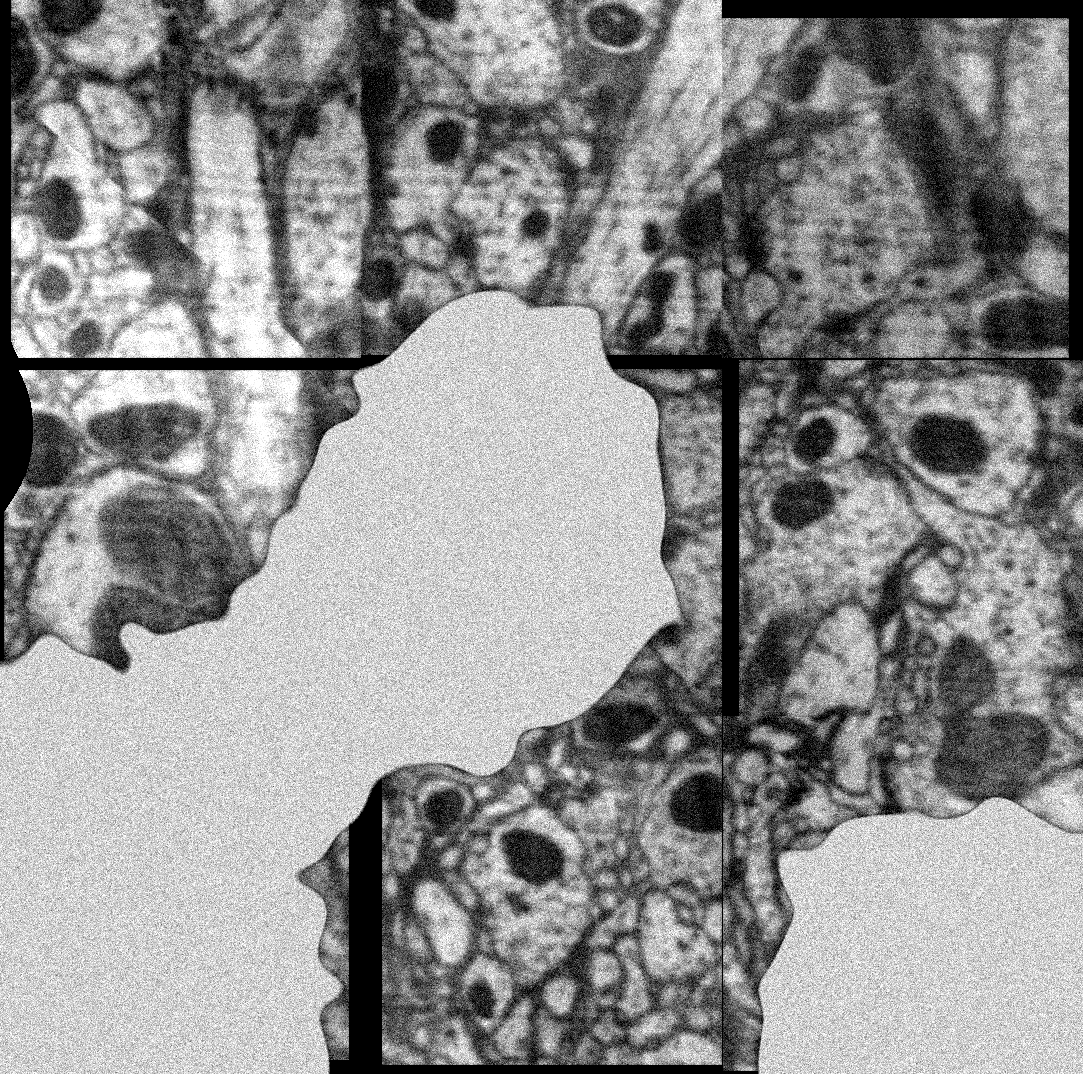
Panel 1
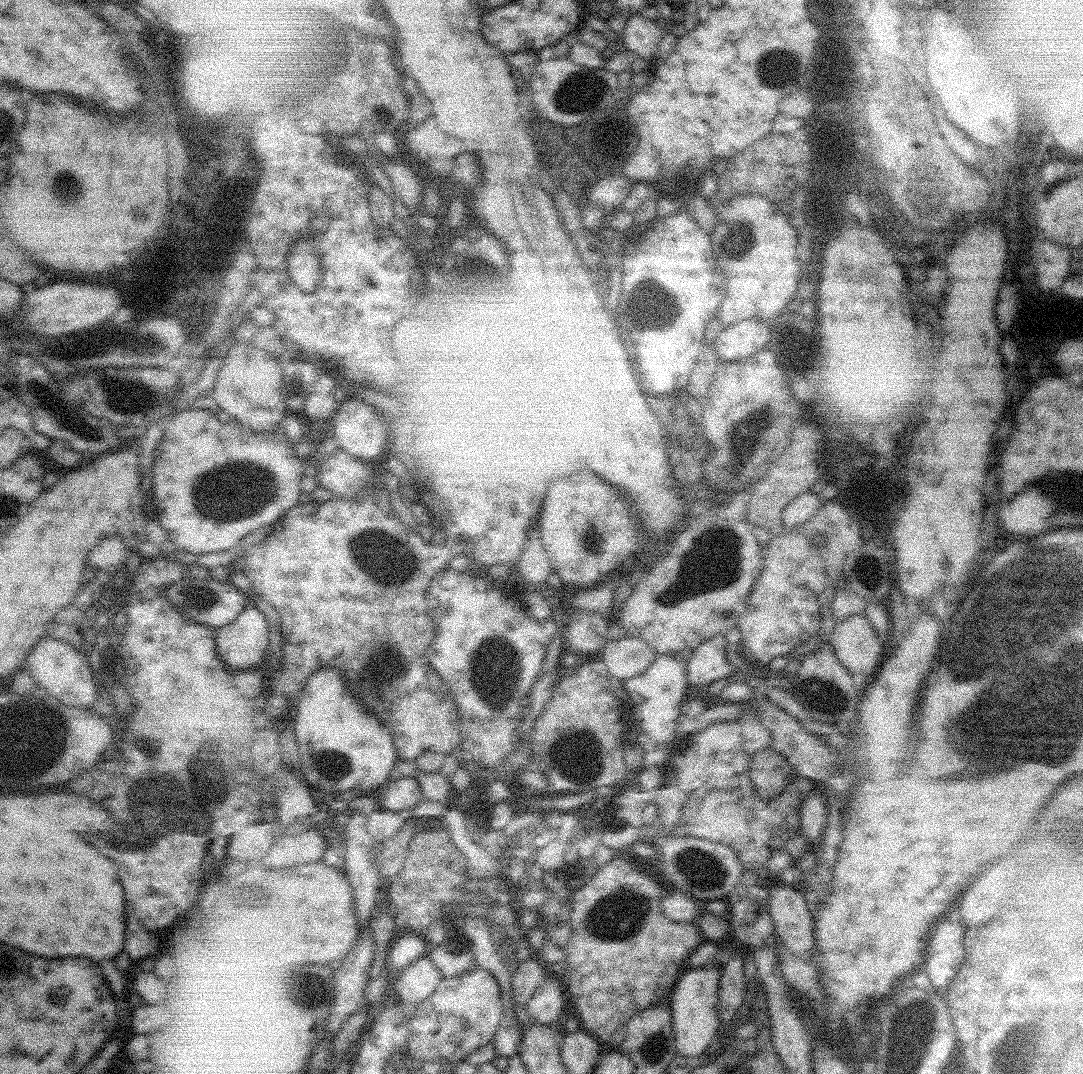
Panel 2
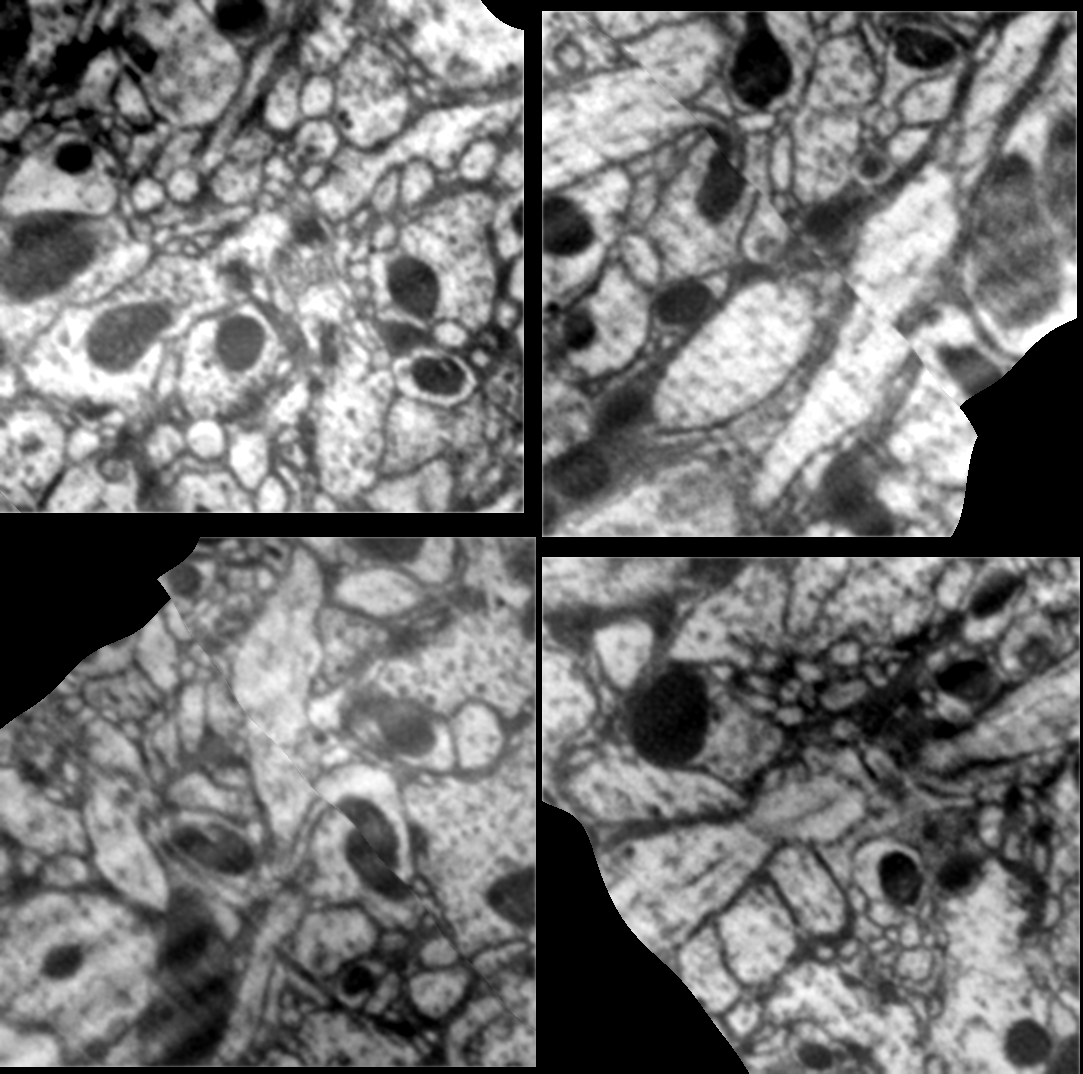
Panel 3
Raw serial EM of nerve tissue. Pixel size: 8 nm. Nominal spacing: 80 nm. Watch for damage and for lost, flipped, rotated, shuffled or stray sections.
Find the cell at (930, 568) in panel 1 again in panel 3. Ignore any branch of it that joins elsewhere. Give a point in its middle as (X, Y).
(479, 739)

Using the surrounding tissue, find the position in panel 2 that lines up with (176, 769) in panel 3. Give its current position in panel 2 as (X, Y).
(19, 418)

